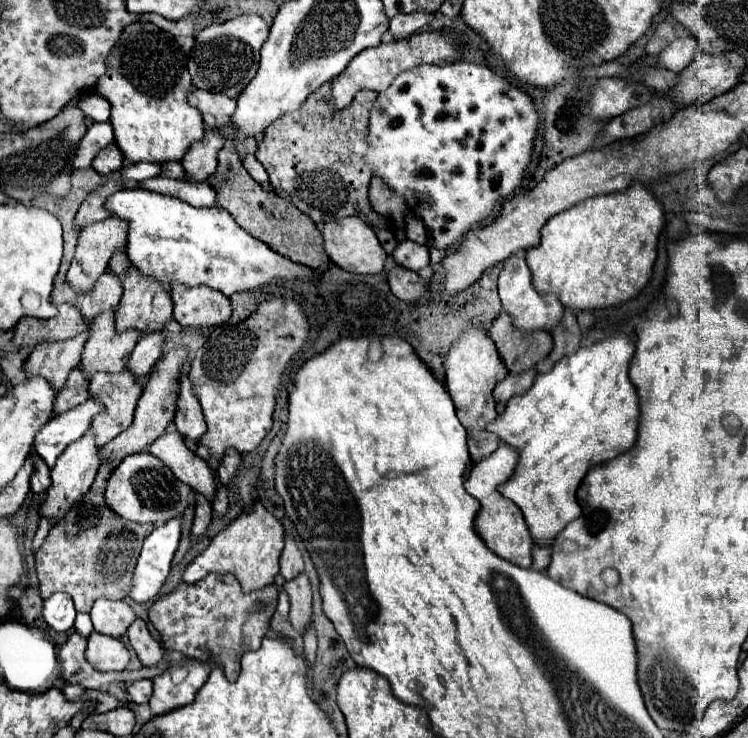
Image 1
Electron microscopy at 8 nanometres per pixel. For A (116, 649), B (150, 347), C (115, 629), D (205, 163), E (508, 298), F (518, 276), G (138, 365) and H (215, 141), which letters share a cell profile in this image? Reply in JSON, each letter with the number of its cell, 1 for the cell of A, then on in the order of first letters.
{"A":1,"B":2,"C":3,"D":4,"E":5,"F":5,"G":2,"H":4}

